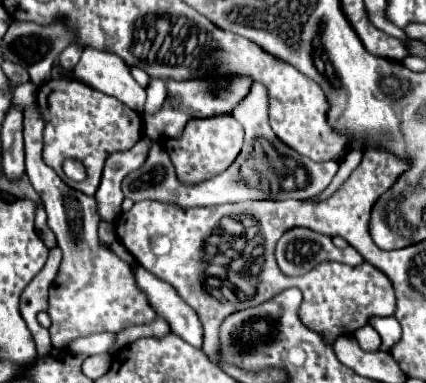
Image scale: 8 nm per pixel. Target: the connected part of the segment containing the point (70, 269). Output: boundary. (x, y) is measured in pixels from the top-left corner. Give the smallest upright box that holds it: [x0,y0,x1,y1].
[24,105,156,349]

